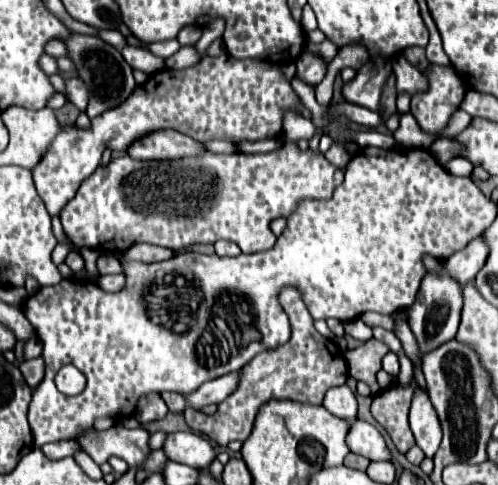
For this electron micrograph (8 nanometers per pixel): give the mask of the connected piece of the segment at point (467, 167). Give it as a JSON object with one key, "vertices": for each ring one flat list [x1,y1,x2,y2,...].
{"vertices":[[460,156,448,160,444,168,446,168,450,174,454,174,454,176,468,176,468,174,472,172,472,164,468,164,468,160,464,160,464,158,460,158]]}

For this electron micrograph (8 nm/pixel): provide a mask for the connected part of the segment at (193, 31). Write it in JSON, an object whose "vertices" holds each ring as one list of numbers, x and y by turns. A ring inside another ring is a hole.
{"vertices":[[191,25,184,27,177,35,177,40,181,46,195,45,201,38,202,30,200,27]]}

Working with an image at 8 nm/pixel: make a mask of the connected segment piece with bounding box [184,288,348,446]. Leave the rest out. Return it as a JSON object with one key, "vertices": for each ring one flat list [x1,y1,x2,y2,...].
{"vertices":[[284,288,284,292,280,292,280,304,290,318,290,328,292,328,290,340,276,350,256,354,242,368,240,386,236,388,236,392,232,396,228,396,228,400,220,402,218,410,212,416,204,416,202,412,192,410,192,408,184,410,186,424,194,432,200,432,200,434,208,436,210,440,214,440,218,446,226,446,232,440,244,442,248,438,248,434,252,432,252,424,258,414,258,408,262,404,266,404,268,400,288,398,288,400,318,406,318,404,322,404,324,392,328,388,342,386,348,378,348,366,346,366,346,360,344,360,340,348,334,344,334,356,332,356,330,340,324,338,322,334,318,334,316,328,312,326,312,316,304,308,300,294,294,288]]}

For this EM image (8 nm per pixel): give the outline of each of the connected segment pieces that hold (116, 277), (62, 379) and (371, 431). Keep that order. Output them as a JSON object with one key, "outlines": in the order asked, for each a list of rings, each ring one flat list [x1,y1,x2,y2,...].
{"outlines":[[[110,274,110,276,100,276,96,280,96,286,100,286,104,292,118,292,124,288,124,276,122,274]],[[64,366,58,374,56,374,56,386,62,394,66,396,76,396,84,390,86,386,86,378,84,374,80,374,74,366]],[[354,420,350,424,346,444,350,452,366,456,368,460,390,460,390,450,386,448,382,434,364,420]]]}

